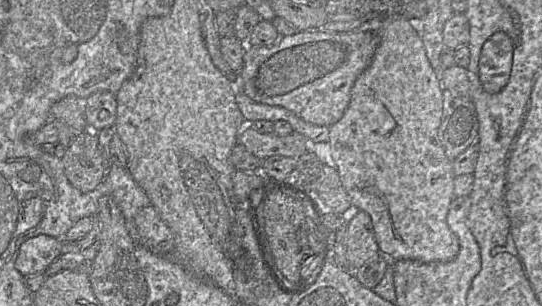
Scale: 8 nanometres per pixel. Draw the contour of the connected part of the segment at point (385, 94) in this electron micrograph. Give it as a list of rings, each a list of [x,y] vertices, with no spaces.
[[[390,16],[378,23],[376,29],[379,43],[373,59],[367,69],[356,79],[352,90],[351,100],[342,118],[331,125],[328,143],[335,168],[338,171],[341,184],[348,194],[352,205],[366,212],[372,221],[373,231],[379,250],[389,254],[395,260],[409,259],[419,262],[446,262],[454,259],[459,252],[459,242],[447,224],[447,213],[451,201],[455,198],[453,161],[446,153],[442,142],[442,114],[443,114],[443,88],[440,82],[440,73],[431,65],[423,39],[412,27],[409,20],[402,16]]]

